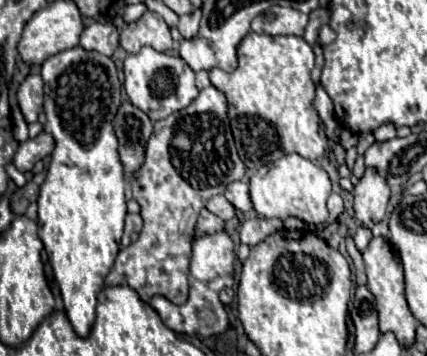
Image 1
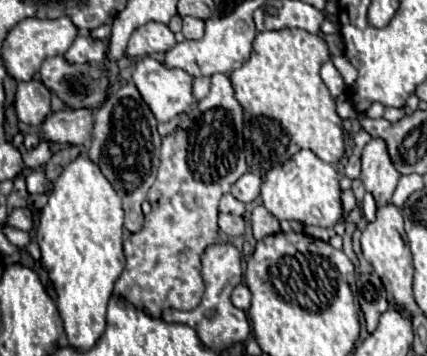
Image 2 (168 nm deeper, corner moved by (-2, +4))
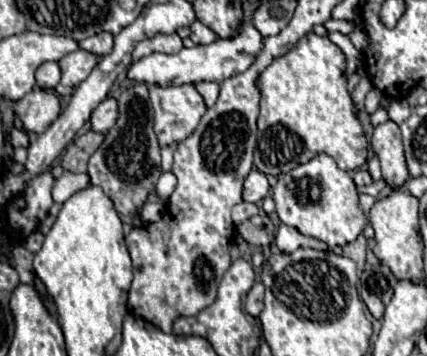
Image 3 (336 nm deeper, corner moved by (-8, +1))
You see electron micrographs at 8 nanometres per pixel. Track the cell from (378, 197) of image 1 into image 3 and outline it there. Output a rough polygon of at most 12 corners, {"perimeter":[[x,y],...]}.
{"perimeter":[[388,120],[372,134],[382,178],[392,188],[408,180],[400,128]]}

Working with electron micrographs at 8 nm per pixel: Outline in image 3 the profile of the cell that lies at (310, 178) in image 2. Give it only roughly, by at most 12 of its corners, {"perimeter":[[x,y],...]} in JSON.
{"perimeter":[[320,154],[284,174],[278,218],[346,246],[368,224],[358,190]]}

